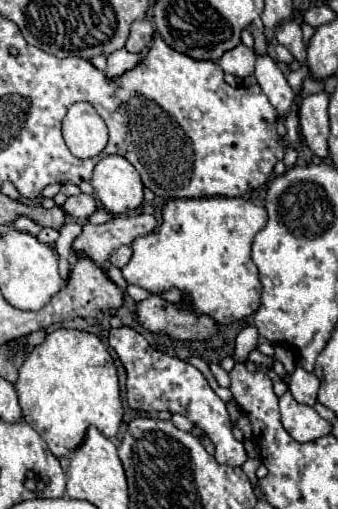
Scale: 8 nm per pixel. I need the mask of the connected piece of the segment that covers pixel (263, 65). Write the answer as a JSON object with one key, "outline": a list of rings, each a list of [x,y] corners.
{"outline":[[[259,55],[253,75],[257,75],[257,83],[261,85],[273,107],[279,111],[279,115],[285,117],[293,103],[293,89],[289,87],[279,65],[269,55]]]}

